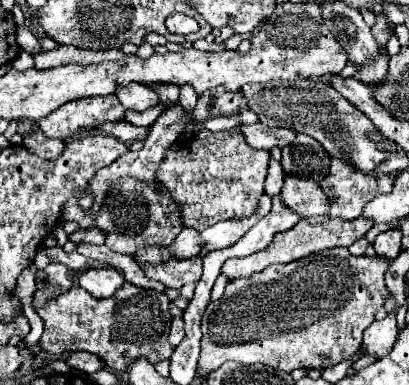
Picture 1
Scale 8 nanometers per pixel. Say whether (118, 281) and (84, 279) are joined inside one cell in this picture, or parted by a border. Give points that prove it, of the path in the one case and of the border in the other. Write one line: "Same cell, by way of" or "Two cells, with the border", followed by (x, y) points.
Same cell, by way of (101, 288)

